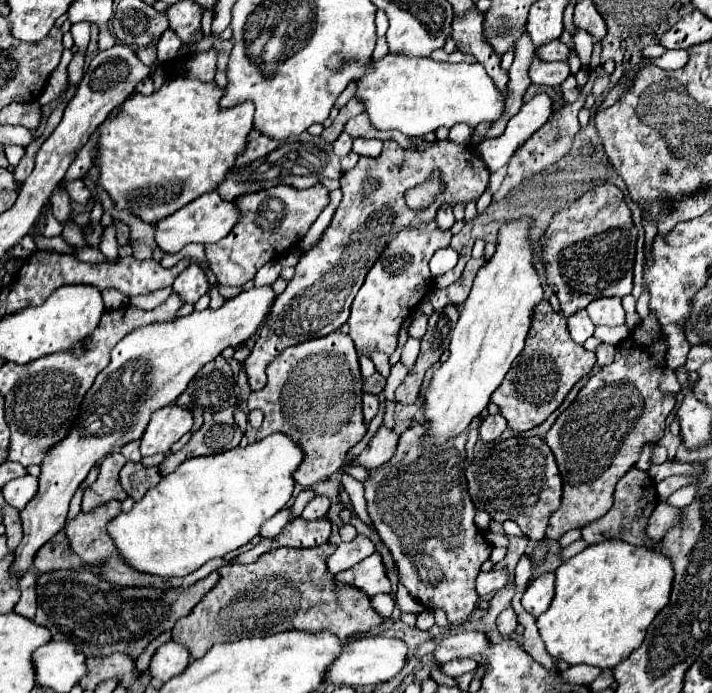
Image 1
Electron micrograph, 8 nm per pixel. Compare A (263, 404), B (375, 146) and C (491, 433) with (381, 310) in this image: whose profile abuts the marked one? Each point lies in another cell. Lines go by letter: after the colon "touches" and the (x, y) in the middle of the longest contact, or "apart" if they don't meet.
A: touches (353, 343)
B: apart
C: apart

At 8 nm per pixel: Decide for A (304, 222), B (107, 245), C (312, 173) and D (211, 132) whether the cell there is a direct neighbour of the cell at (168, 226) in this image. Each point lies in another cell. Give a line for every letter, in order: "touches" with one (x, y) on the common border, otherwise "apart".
A: touches (231, 228)
B: apart
C: touches (223, 199)
D: touches (183, 206)

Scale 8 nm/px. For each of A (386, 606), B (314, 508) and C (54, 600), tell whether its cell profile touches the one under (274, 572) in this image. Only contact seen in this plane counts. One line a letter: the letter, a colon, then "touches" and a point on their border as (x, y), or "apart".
A: touches (375, 610)
B: apart
C: touches (197, 602)

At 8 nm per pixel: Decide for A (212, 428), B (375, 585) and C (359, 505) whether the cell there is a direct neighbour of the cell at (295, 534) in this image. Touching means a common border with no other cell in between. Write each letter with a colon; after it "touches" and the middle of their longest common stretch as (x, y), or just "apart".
A: apart
B: apart
C: apart

